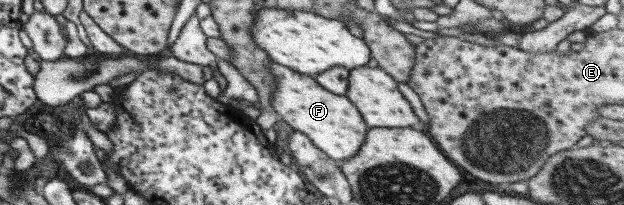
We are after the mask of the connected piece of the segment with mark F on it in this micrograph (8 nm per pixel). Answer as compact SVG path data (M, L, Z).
M275 62L268 63L268 73L272 75L276 87L270 95L271 108L279 115L281 128L303 133L317 149L337 162L357 153L368 127L345 96L335 95L323 89L313 77Z

